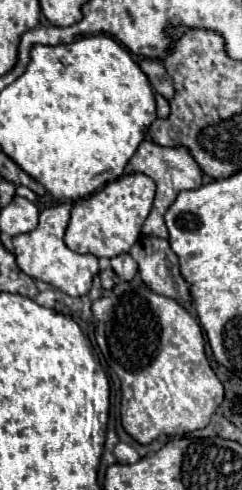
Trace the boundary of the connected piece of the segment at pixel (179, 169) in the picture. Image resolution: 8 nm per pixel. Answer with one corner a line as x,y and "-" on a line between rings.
146,139
146,141
142,141
142,145
138,147
138,151
134,153
134,157
128,161
128,165
124,169
124,175
132,175
132,173
144,173
144,175
152,177
154,183
156,183
154,207
150,211
150,221
144,221
142,233
168,239
164,213
174,203
174,199
180,191
192,191
192,189
198,189
202,185
200,165
190,157
190,151
186,147
160,147
160,145
152,143
150,139

